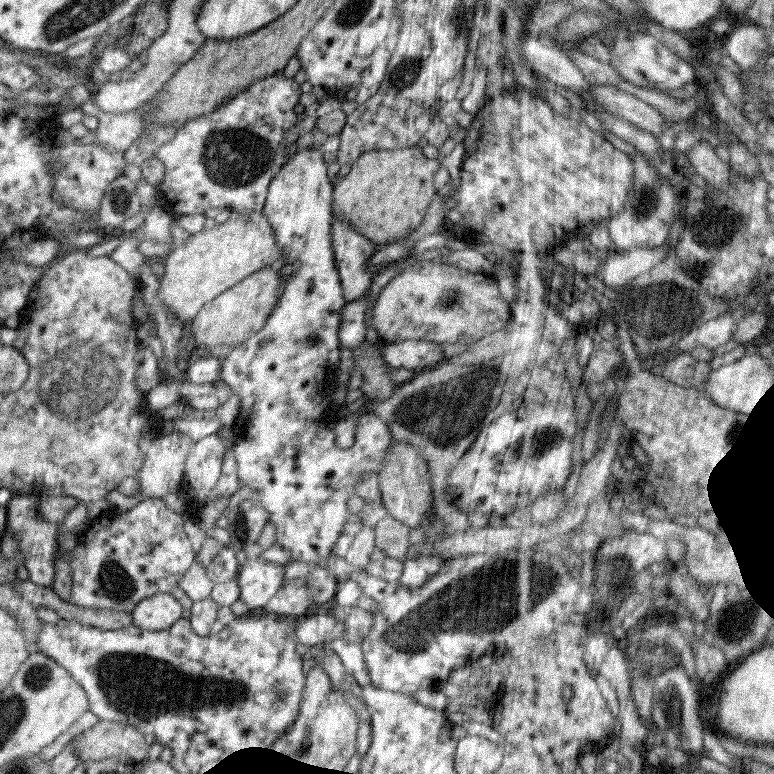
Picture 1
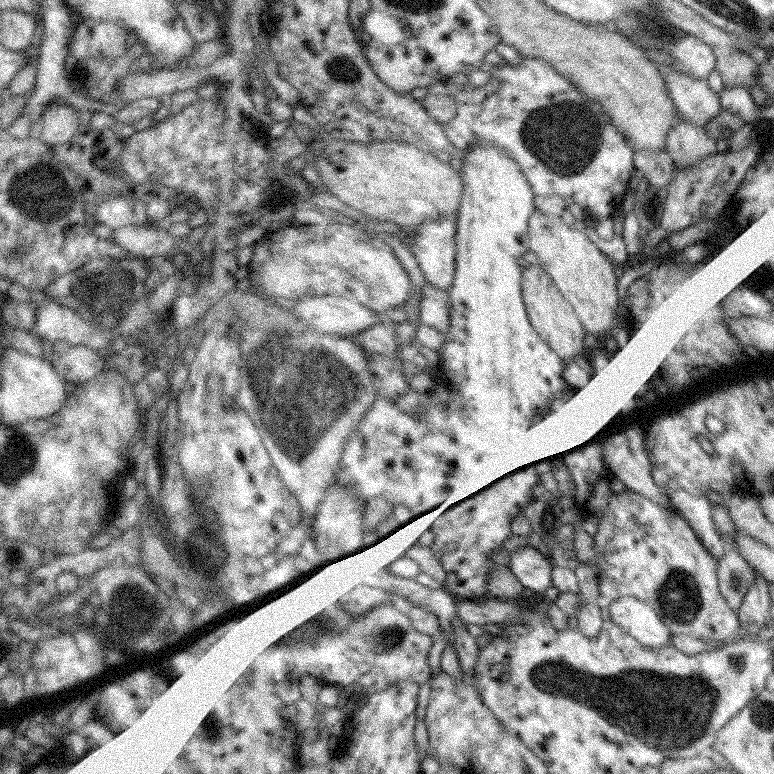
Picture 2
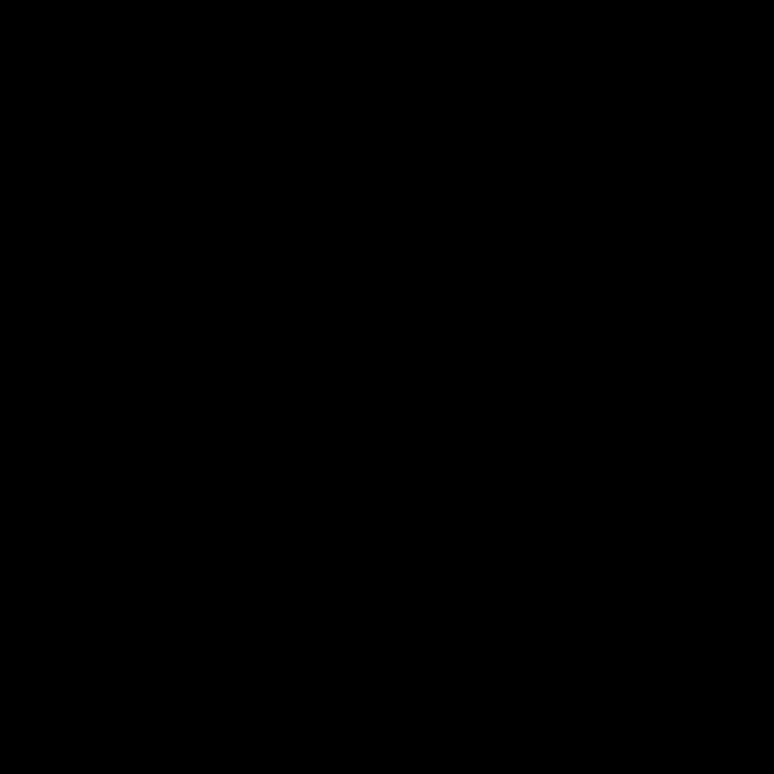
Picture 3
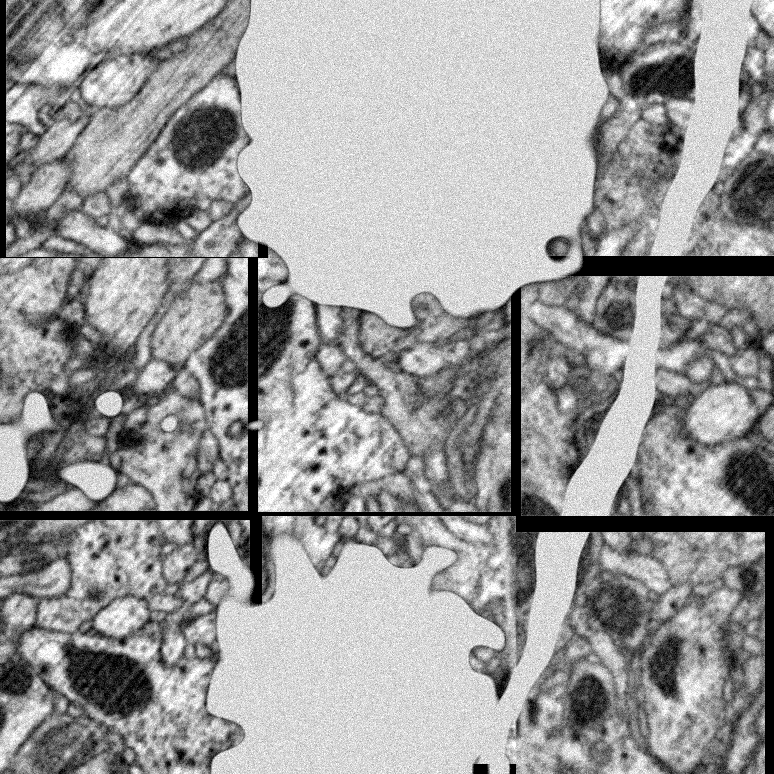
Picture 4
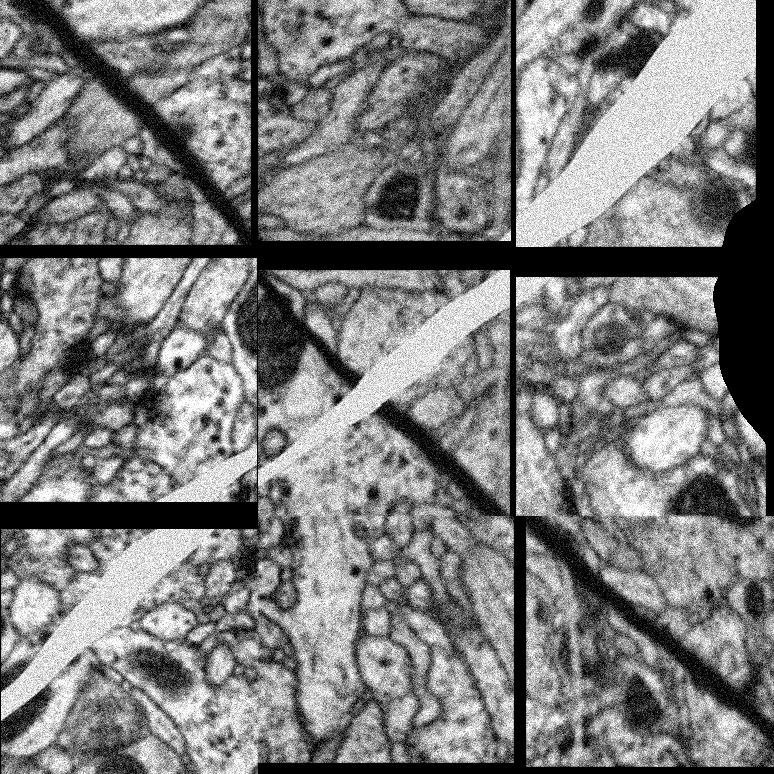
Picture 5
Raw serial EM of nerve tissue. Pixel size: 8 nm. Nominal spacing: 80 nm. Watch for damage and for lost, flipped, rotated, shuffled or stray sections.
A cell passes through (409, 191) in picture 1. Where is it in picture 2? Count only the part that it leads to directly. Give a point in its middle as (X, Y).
(391, 181)

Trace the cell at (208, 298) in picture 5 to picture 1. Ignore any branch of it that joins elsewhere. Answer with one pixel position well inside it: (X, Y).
(235, 317)

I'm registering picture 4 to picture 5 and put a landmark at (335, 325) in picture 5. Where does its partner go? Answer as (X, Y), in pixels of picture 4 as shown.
(351, 317)

